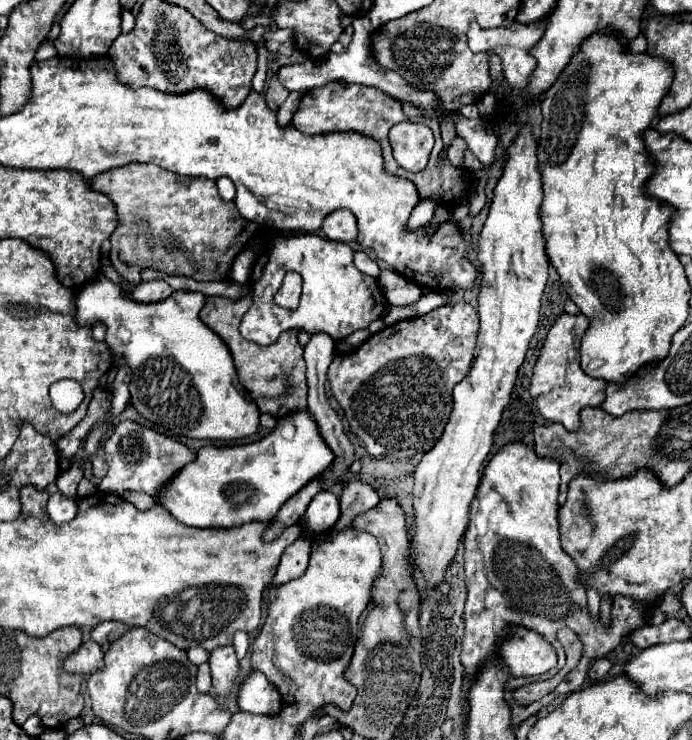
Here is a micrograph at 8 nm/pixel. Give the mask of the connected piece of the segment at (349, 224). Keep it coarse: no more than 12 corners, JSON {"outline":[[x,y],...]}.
{"outline":[[347,210],[333,212],[321,226],[329,240],[357,238],[355,216]]}

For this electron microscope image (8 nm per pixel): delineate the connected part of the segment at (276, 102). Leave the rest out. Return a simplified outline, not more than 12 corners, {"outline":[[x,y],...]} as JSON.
{"outline":[[269,80],[269,90],[265,94],[269,108],[277,108],[289,96],[287,88]]}

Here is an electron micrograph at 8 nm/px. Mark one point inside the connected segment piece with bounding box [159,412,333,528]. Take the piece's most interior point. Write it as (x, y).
(223, 487)

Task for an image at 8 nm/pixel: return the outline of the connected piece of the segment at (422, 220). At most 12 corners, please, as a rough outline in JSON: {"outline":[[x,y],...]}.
{"outline":[[433,198],[417,204],[409,228],[419,228],[433,218],[437,204]]}

